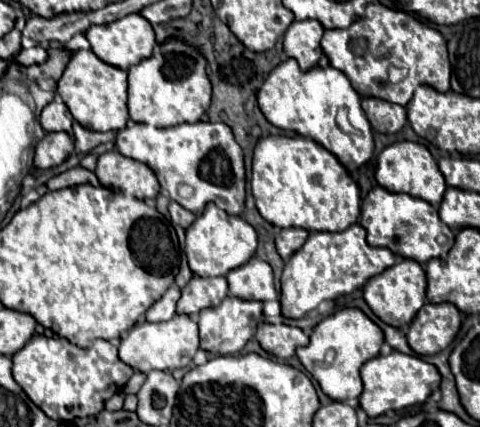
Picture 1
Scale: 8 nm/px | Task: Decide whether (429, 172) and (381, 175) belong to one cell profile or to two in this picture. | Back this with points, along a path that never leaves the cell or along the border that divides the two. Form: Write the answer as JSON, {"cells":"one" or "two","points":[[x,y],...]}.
{"cells":"one","points":[[411,168],[399,178]]}

